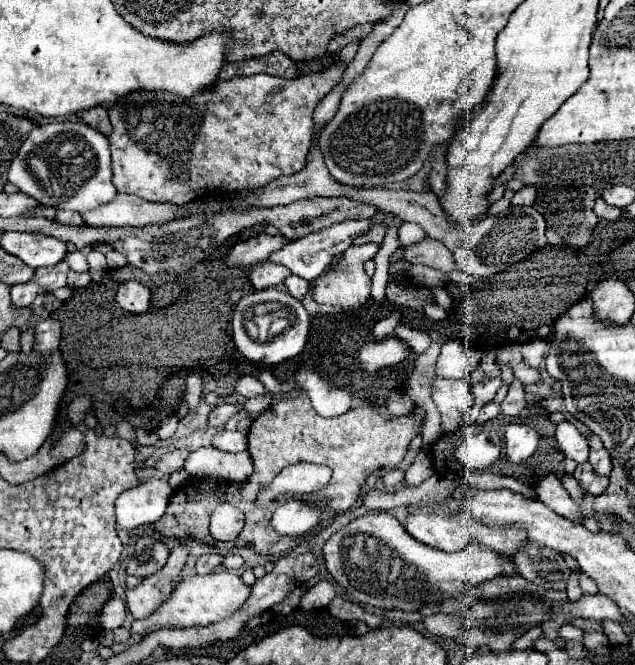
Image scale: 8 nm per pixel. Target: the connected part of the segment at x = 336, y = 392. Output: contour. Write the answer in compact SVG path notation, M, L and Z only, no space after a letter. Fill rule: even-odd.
M306 363L298 373L296 373L298 385L308 393L314 409L322 417L338 417L346 413L350 405L350 393L347 390L338 388L327 381L322 381Z

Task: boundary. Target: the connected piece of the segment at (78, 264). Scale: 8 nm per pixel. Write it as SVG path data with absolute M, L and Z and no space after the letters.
M68 253L64 257L64 261L70 265L70 268L75 272L87 272L88 263L86 257L82 253Z

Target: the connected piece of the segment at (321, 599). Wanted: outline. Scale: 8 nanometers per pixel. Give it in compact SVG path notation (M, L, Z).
M320 581L316 583L300 601L302 611L312 611L312 609L322 609L326 607L334 597L338 595L338 585L334 581Z

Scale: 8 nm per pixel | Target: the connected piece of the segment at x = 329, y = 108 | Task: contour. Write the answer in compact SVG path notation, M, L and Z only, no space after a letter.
M342 79L342 81L318 103L318 107L316 107L316 111L314 111L314 123L316 123L316 125L314 125L314 135L316 135L316 129L318 129L318 127L326 125L326 123L334 117L334 113L338 111L342 93L346 91L348 85L350 85L350 81L348 81L348 79Z

